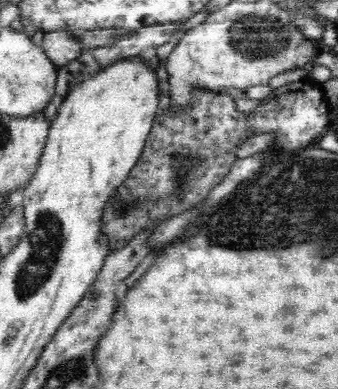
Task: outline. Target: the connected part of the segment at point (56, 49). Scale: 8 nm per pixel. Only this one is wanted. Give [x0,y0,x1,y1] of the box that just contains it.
[41,30,83,70]

